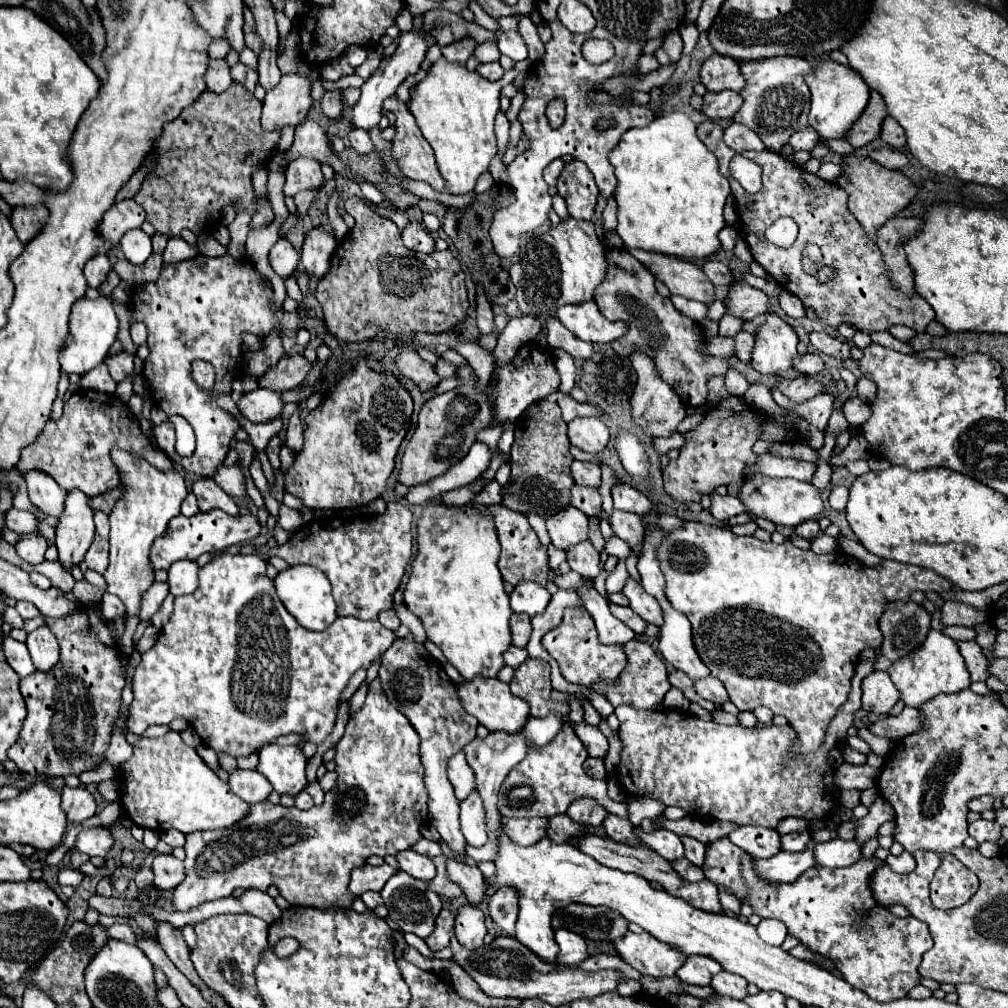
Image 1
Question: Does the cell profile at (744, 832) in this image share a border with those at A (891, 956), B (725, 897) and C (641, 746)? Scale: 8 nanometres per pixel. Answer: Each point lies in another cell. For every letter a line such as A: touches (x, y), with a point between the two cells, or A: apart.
A: touches (740, 847)
B: apart
C: touches (757, 825)

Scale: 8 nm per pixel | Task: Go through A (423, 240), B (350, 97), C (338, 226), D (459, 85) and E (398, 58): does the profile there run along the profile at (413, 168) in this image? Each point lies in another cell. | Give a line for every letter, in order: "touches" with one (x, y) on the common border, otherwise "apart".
A: apart
B: apart
C: apart
D: touches (428, 144)
E: touches (385, 99)

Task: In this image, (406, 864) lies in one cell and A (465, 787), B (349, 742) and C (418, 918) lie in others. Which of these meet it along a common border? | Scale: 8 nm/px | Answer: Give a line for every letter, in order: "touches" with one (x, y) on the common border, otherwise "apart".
A: apart
B: touches (403, 849)
C: touches (412, 876)

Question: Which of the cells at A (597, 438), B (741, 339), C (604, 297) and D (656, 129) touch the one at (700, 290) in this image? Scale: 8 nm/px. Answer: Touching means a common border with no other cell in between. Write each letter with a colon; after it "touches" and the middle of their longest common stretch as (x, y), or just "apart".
A: apart
B: apart
C: touches (642, 264)
D: touches (661, 253)

